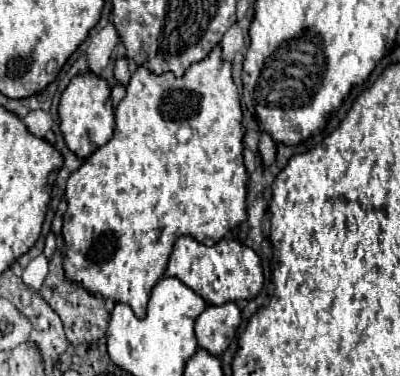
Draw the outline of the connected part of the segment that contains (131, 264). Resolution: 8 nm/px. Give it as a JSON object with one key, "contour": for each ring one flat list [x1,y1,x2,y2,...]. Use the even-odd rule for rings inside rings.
{"contour":[[219,47,207,59,193,63,181,79,175,79,173,73,153,75,145,67,135,69,127,85,127,95,115,109,113,137,85,159,79,171,67,181,67,211,61,229,65,239,65,277,91,295,129,303,137,317,145,317,151,289,163,277,173,243,181,235,189,235,211,247,247,219,247,173,241,153,239,93,231,77,231,63,221,59]]}

